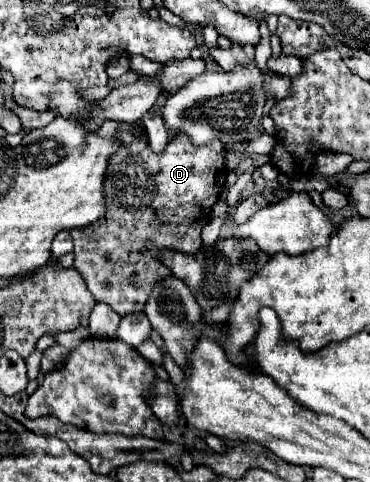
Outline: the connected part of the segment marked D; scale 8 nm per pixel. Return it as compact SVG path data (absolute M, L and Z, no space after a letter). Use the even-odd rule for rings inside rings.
M119 124L119 132L115 136L121 146L119 150L109 158L109 166L105 170L105 182L103 192L107 198L107 212L97 222L89 224L87 228L75 228L71 230L71 236L75 240L75 268L83 274L87 288L91 290L95 302L109 304L119 316L131 314L131 312L143 312L145 300L155 286L155 282L171 276L171 270L159 264L145 248L145 240L153 240L159 246L183 250L185 254L197 252L201 242L201 230L211 218L211 206L219 200L223 186L225 186L225 146L219 140L211 140L205 146L193 146L191 138L185 132L175 134L167 148L161 154L155 154L149 148L149 140L145 134L135 136L131 132L131 126Z

